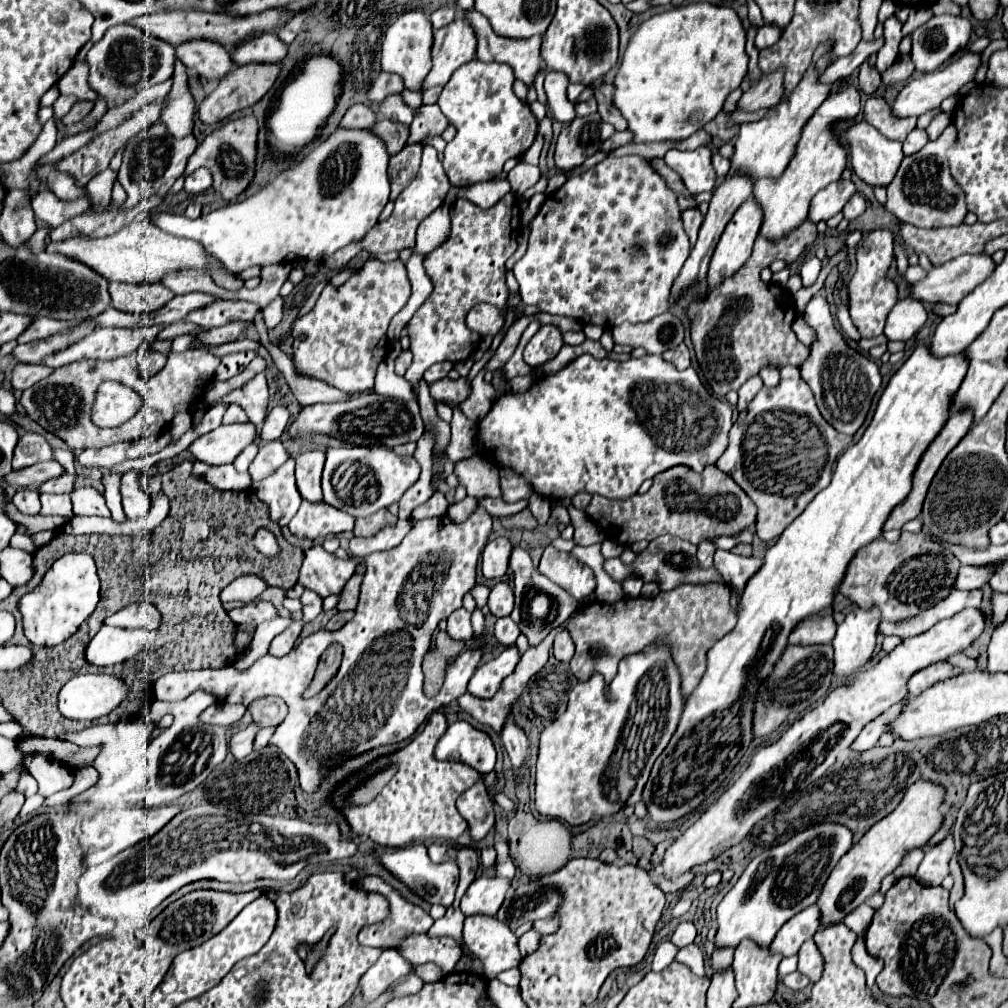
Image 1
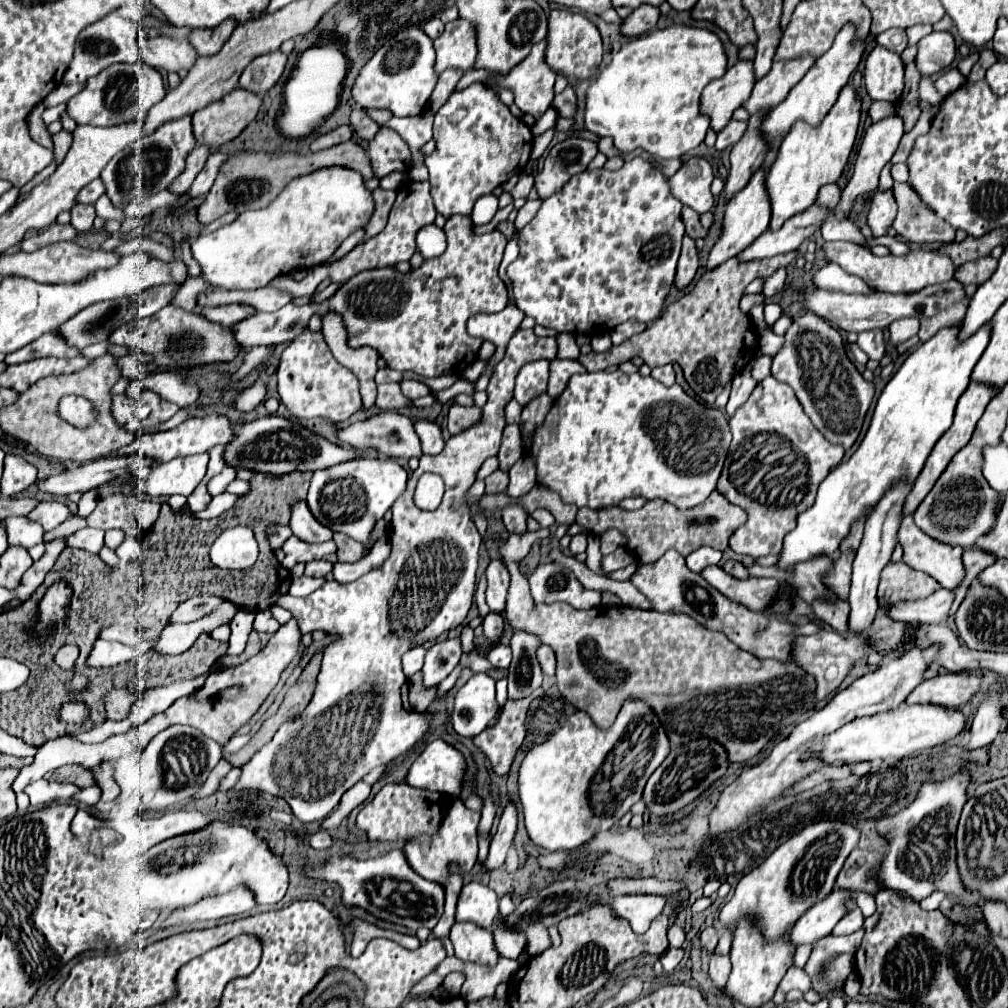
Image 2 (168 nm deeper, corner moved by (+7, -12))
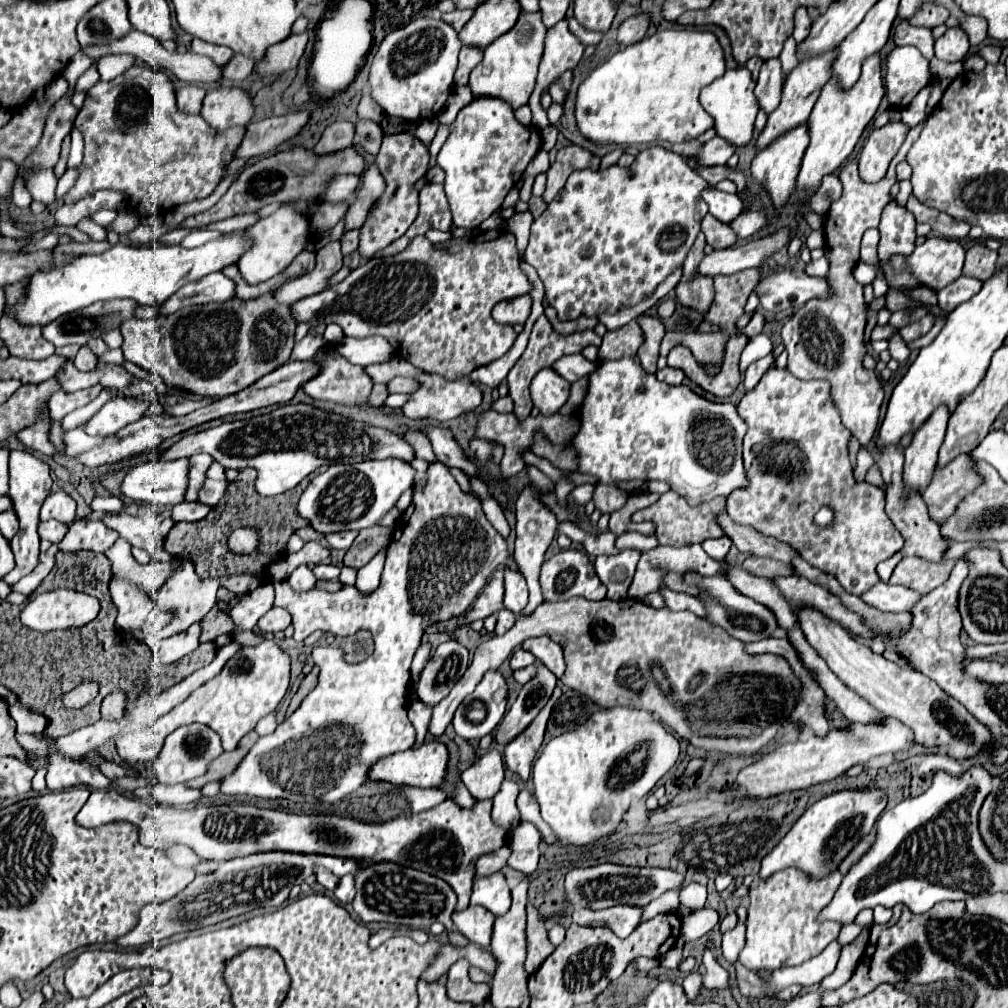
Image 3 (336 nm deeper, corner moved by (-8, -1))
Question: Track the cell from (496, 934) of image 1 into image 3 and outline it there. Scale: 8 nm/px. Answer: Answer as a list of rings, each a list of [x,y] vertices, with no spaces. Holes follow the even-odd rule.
[[[468,906],[462,912],[452,914],[452,922],[458,932],[462,932],[472,944],[480,948],[490,946],[492,938],[492,926],[494,926],[494,916],[486,908],[480,906]]]

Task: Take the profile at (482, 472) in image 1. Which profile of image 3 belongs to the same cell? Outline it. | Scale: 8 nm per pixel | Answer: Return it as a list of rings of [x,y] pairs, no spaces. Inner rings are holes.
[[[582,484],[582,486],[576,486],[572,490],[572,498],[578,506],[584,506],[592,500],[592,494],[594,494],[594,486],[592,484]]]

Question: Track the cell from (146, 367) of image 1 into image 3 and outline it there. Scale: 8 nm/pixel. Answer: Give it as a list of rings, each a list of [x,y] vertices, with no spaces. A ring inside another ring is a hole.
[[[114,398],[84,424],[84,432],[88,436],[112,436],[120,428],[140,420],[146,408],[148,404],[136,398]]]

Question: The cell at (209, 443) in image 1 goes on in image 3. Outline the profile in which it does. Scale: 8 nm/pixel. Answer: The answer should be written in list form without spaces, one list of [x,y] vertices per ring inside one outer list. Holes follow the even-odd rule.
[[[152,460],[132,468],[120,484],[120,494],[152,508],[178,504],[186,492],[188,460]]]

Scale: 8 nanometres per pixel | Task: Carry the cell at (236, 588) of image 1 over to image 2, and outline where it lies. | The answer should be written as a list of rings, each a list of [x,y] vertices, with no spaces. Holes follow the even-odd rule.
[[[199,595],[199,597],[191,597],[185,603],[181,603],[173,615],[171,615],[171,623],[189,623],[189,621],[197,621],[203,619],[205,615],[209,615],[209,611],[213,611],[213,607],[219,607],[221,603],[225,603],[225,599],[219,599],[215,595]]]

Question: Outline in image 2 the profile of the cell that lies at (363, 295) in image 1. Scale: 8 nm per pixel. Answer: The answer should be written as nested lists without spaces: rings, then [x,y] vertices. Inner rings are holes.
[[[305,327],[305,331],[283,349],[277,367],[277,379],[279,397],[291,417],[325,417],[335,423],[341,423],[349,419],[355,411],[363,409],[357,377],[333,357],[329,345],[325,343],[323,331],[311,331],[309,327]]]

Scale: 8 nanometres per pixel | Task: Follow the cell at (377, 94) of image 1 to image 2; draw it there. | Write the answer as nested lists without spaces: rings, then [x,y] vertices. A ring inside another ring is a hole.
[[[355,107],[351,111],[351,127],[361,139],[373,139],[375,133],[379,131],[379,125],[367,115],[363,107]]]

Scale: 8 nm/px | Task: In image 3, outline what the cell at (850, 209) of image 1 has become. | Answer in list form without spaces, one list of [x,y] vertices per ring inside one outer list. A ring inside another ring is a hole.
[[[902,122],[886,124],[884,128],[872,132],[858,162],[858,172],[864,182],[878,182],[884,178],[890,160],[904,142],[906,132],[908,128]]]

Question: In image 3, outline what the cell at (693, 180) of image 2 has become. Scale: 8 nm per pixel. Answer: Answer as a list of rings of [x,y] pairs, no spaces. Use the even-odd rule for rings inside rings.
[[[714,186],[704,190],[702,198],[710,206],[710,214],[724,224],[732,224],[732,220],[742,212],[742,200],[736,194],[720,192]]]

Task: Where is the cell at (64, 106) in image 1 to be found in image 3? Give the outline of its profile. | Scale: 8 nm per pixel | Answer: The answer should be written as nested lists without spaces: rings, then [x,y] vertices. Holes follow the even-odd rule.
[[[74,127],[71,131],[71,147],[69,153],[69,159],[67,163],[67,169],[77,167],[81,164],[84,154],[84,140],[81,132]]]

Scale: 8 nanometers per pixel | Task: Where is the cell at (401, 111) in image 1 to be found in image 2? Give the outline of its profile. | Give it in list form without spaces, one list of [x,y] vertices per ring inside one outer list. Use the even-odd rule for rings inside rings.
[[[389,127],[379,129],[367,151],[377,177],[385,177],[391,171],[407,171],[411,167],[411,151],[407,143]]]

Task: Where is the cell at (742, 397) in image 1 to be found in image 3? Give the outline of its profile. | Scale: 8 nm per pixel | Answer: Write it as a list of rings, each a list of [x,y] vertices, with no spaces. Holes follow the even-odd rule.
[[[760,358],[760,360],[756,360],[756,362],[752,362],[750,366],[748,366],[748,370],[746,370],[746,374],[744,374],[744,388],[746,390],[752,390],[758,382],[760,382],[760,378],[762,378],[762,374],[770,368],[770,358]]]

